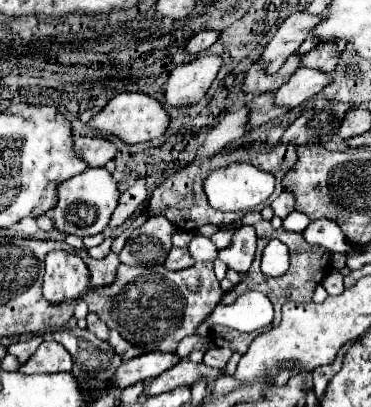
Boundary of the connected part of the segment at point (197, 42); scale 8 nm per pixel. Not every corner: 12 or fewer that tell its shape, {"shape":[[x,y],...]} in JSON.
{"shape":[[199,32],[187,46],[187,54],[207,50],[219,36],[219,32]]}

